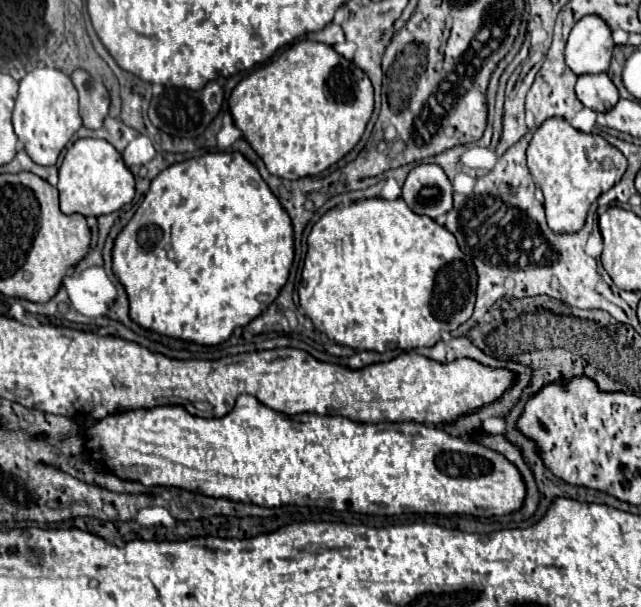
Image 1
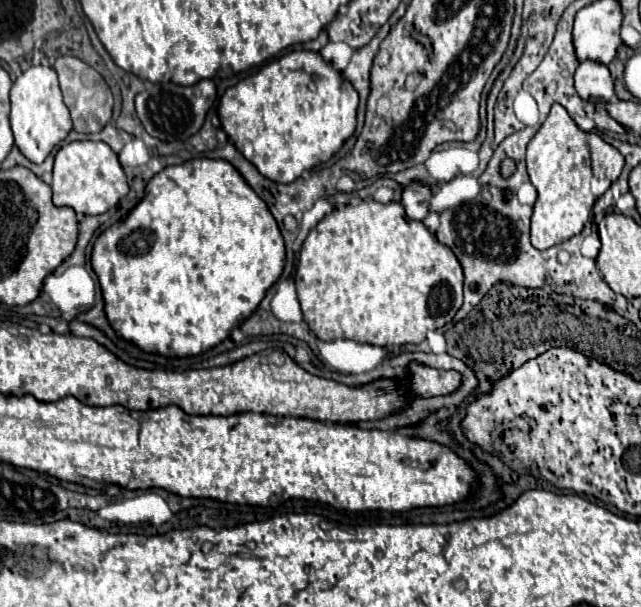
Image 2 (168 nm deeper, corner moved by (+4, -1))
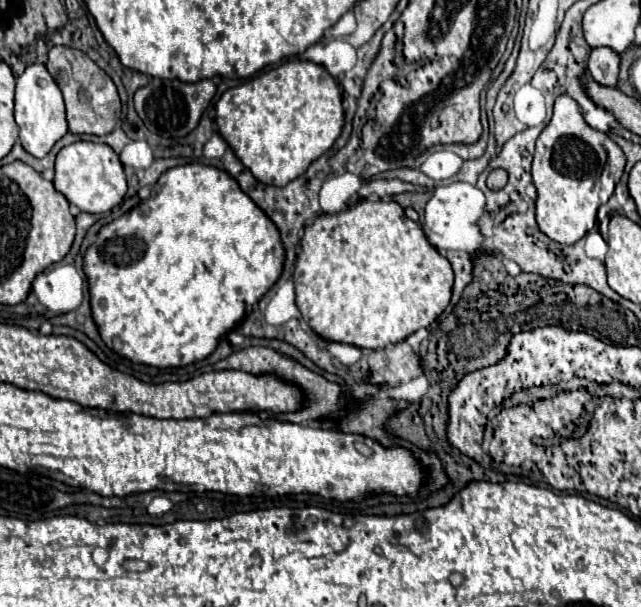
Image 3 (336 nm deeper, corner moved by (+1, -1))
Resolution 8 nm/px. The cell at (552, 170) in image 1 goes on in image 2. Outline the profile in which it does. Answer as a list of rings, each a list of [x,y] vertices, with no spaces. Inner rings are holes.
[[[554,104],[526,150],[528,176],[538,190],[532,216],[532,244],[546,250],[582,232],[594,202],[618,180],[624,156],[594,132],[582,132],[568,112]]]

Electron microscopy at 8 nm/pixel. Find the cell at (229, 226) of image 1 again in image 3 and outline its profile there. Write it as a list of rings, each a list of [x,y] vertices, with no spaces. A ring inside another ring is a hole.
[[[185,164],[185,166],[169,168],[167,172],[163,172],[161,178],[157,180],[157,184],[153,186],[149,198],[145,198],[139,206],[135,206],[133,210],[129,210],[121,218],[105,224],[99,230],[97,240],[87,248],[87,252],[83,256],[83,272],[85,272],[87,284],[89,284],[93,320],[97,324],[97,330],[99,330],[103,342],[109,348],[113,348],[119,356],[123,356],[135,364],[147,364],[147,366],[155,366],[155,368],[177,368],[179,362],[191,364],[191,362],[207,358],[215,350],[221,336],[225,336],[229,330],[233,330],[253,310],[253,306],[263,298],[263,294],[277,282],[277,278],[281,276],[283,258],[285,258],[285,248],[283,248],[279,230],[265,216],[265,212],[239,188],[235,178],[231,178],[227,172],[213,168],[213,166]]]

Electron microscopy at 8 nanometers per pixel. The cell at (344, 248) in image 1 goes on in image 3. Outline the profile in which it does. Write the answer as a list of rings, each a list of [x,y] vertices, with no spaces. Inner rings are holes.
[[[363,200],[339,214],[319,214],[305,226],[293,286],[301,318],[319,338],[375,350],[397,344],[439,318],[451,300],[453,270],[449,260],[427,242],[421,226],[409,220],[397,202]]]

